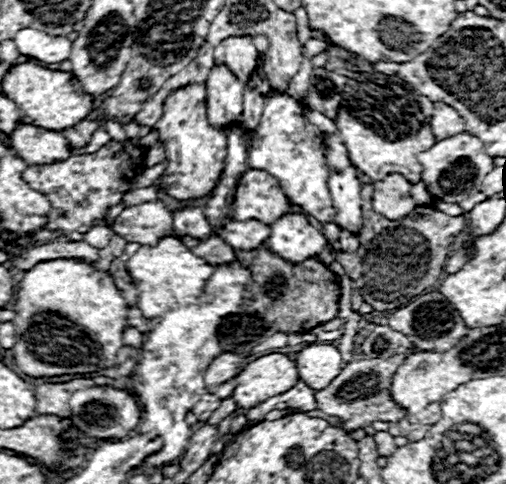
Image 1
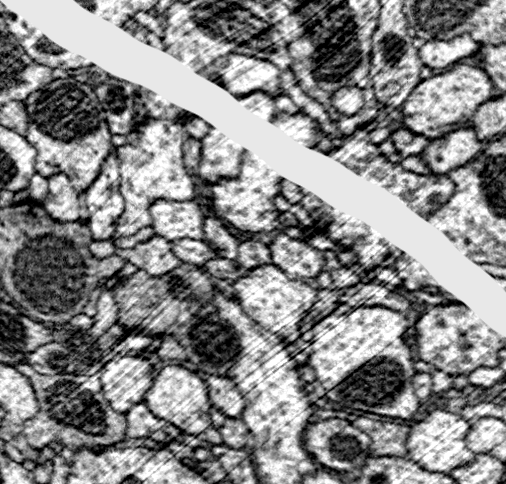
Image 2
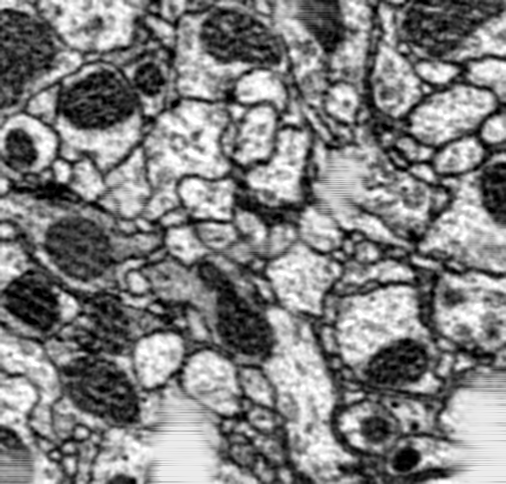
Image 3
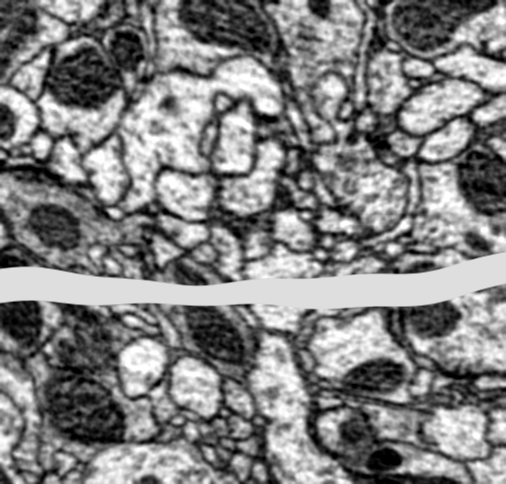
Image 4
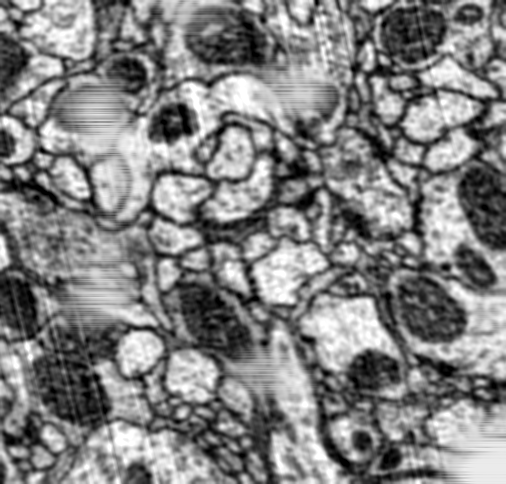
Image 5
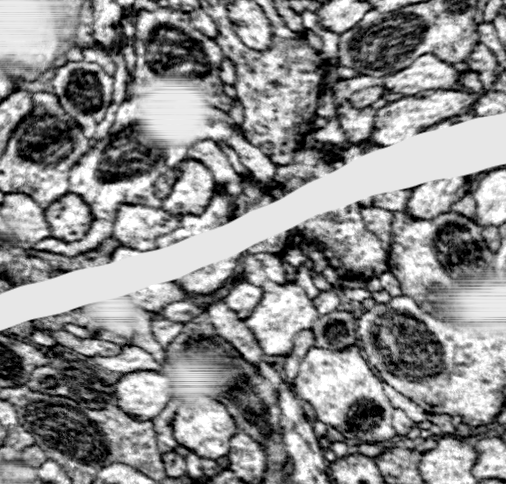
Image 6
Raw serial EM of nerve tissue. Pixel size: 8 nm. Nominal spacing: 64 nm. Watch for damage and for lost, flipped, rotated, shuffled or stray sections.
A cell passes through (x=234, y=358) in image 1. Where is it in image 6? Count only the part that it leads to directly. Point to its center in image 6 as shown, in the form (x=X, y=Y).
(x=247, y=458)

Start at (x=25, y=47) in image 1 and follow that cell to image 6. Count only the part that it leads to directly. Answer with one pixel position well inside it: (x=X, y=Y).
(x=364, y=99)

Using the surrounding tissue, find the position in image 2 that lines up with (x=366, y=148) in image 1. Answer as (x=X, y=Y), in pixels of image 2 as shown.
(x=84, y=157)

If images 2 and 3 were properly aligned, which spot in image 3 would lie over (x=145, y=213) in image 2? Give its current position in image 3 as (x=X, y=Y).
(x=178, y=193)

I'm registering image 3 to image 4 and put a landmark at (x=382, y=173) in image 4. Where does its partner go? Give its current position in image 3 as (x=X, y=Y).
(x=399, y=176)

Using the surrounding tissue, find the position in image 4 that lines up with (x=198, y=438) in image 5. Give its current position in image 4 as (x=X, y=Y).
(x=207, y=451)

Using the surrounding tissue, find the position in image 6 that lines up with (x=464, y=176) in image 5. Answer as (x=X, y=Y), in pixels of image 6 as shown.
(x=440, y=225)

